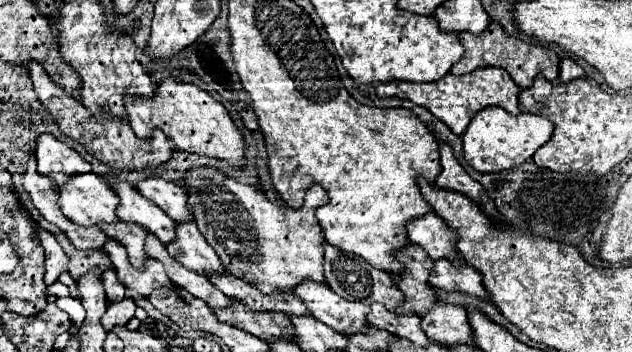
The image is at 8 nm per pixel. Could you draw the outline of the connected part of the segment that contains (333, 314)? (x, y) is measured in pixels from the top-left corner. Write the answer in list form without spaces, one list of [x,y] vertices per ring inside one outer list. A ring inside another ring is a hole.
[[[311,280],[299,284],[293,292],[311,308],[313,318],[327,324],[335,332],[341,332],[343,336],[367,332],[367,314],[371,310],[367,304],[349,302],[337,296],[327,284],[313,284]]]

